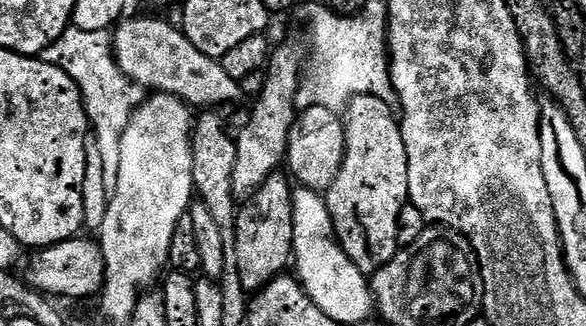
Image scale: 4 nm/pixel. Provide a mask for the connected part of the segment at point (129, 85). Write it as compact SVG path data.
M70 27L50 48L45 49L43 59L49 64L62 68L79 86L81 96L85 99L85 113L89 115L92 139L93 136L97 139L95 156L96 159L103 162L103 186L108 192L113 193L115 182L119 182L119 150L123 142L123 134L127 130L137 107L146 100L146 89L142 88L140 84L136 84L118 66L116 58L113 57L113 41L109 32L92 32L91 30Z

